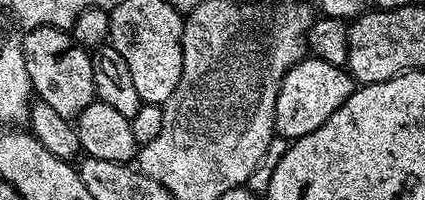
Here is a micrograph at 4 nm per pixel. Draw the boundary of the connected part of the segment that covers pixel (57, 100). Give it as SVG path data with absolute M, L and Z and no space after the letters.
M42 26L25 36L25 65L32 91L55 114L76 118L93 103L93 57L64 28Z

